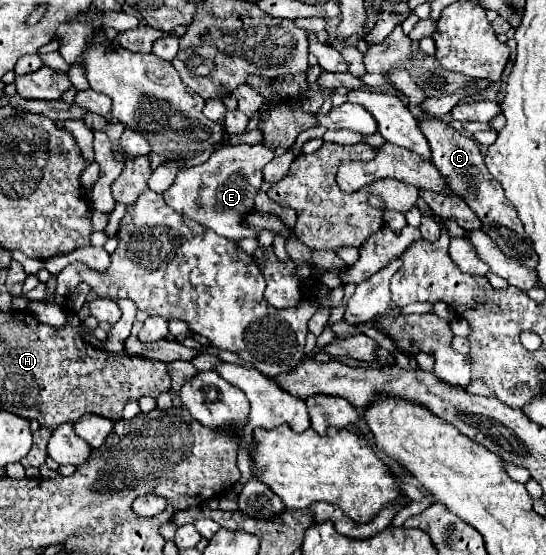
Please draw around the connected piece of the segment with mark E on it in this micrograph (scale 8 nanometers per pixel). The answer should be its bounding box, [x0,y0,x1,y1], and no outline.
[163,134,275,242]

